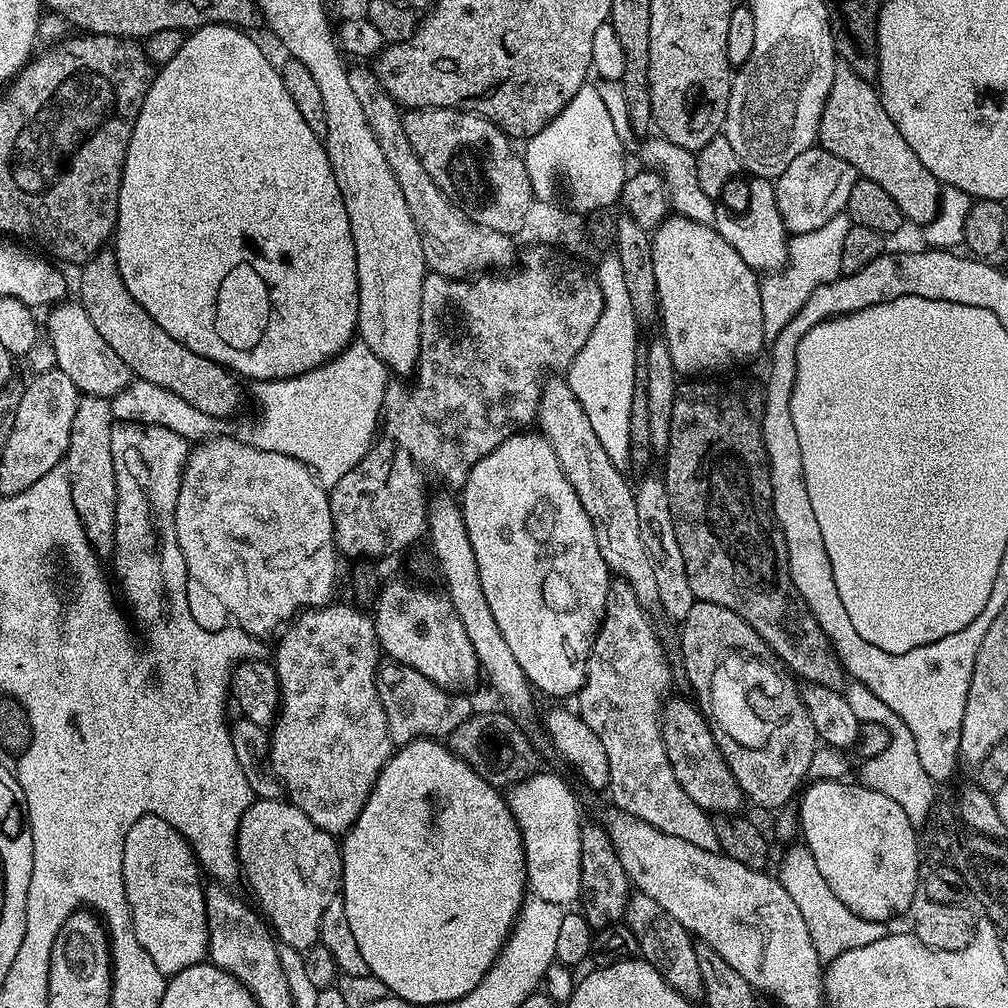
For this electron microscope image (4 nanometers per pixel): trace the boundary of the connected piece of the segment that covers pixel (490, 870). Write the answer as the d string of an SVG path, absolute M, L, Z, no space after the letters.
M435 739L414 740L399 750L393 751L386 766L378 774L376 784L372 788L370 798L366 798L366 806L362 806L362 814L352 823L351 828L343 833L339 841L341 852L341 885L346 910L346 922L350 922L350 930L354 933L354 942L358 942L358 950L366 962L369 973L378 982L386 985L391 995L399 1000L410 1002L413 1006L420 1004L452 1004L455 1000L471 997L474 986L482 982L482 978L490 970L490 966L498 958L504 948L512 923L520 912L526 899L526 862L522 834L514 822L514 814L508 809L508 801L501 789L495 784L486 782L462 758L453 754L451 747L442 745Z

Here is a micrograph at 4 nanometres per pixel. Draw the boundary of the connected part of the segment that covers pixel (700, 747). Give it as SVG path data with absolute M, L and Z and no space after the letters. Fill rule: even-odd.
M665 699L660 710L660 737L666 758L678 786L694 798L696 805L709 814L736 814L746 804L746 797L730 770L725 753L716 745L713 725L707 715L691 699ZM700 711L700 712L699 712ZM713 736L713 737L712 737ZM716 739L716 740L715 740Z

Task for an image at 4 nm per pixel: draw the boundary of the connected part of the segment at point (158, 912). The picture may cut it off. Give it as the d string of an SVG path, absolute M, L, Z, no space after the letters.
M157 816L138 818L124 839L122 878L134 918L134 934L142 950L150 954L150 962L166 978L201 963L208 954L205 885L200 884L198 865L186 838Z

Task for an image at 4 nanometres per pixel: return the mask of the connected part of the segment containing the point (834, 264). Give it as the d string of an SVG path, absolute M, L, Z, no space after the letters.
M847 211L839 212L826 226L810 230L806 234L795 234L788 241L788 262L775 274L768 274L760 280L762 294L762 326L765 341L775 341L778 334L806 306L806 298L818 290L818 286L839 280L842 275L842 246L846 234L852 228L852 219Z

